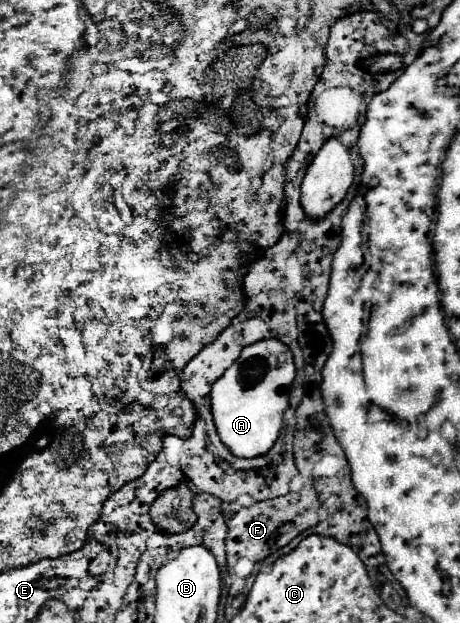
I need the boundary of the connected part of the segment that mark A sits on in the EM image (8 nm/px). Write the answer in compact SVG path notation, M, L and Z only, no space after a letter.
M263 339L259 343L247 345L239 359L213 383L211 387L211 413L217 427L217 433L223 441L223 445L235 455L235 457L259 457L267 455L267 451L275 445L279 431L283 427L283 413L289 405L289 389L295 379L295 365L293 355L285 343L279 343L279 339Z

